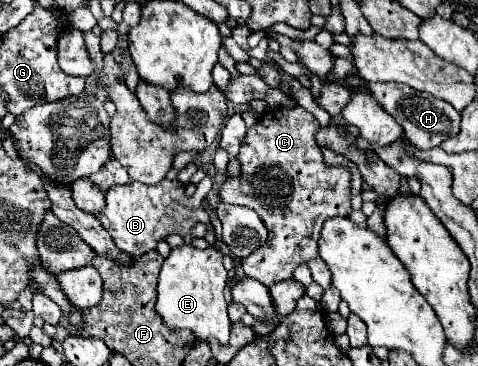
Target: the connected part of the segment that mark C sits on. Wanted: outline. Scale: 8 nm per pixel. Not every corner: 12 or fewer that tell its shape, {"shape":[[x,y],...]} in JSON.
{"shape":[[273,108],[249,128],[221,200],[253,208],[269,248],[243,260],[271,286],[351,212],[319,122]]}

